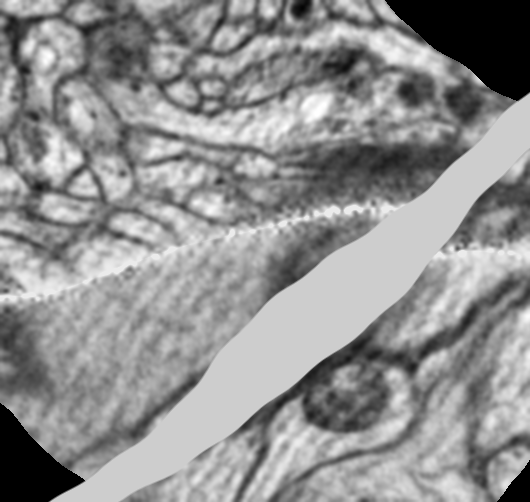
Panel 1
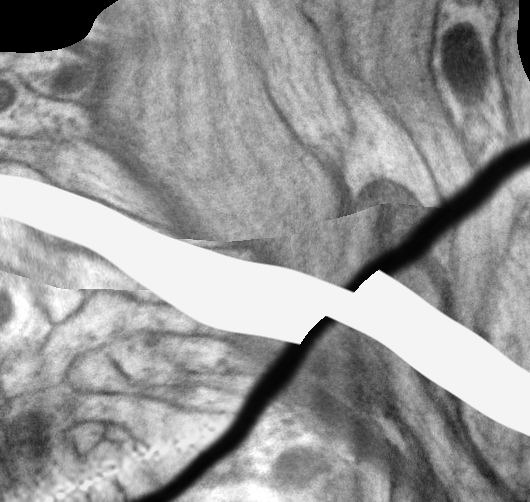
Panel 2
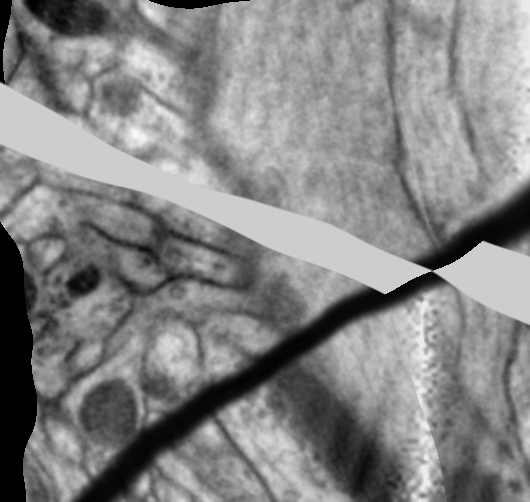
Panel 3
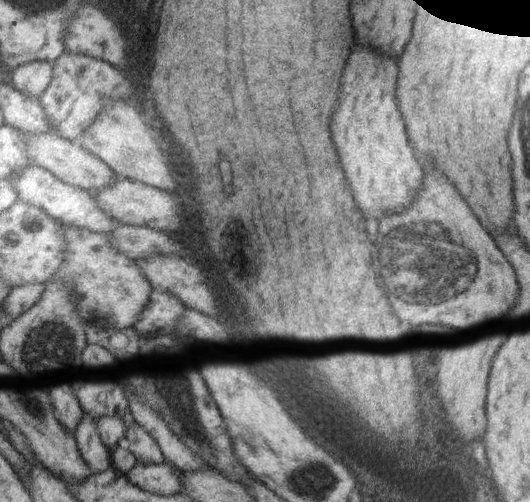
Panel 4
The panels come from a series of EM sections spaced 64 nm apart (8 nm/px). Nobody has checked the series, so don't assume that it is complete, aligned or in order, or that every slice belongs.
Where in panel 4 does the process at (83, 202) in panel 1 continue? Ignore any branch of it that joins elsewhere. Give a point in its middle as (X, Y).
(73, 164)

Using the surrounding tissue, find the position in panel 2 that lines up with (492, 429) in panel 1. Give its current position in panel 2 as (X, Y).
(522, 244)

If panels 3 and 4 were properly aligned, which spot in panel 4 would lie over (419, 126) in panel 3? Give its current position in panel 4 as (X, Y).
(361, 127)

